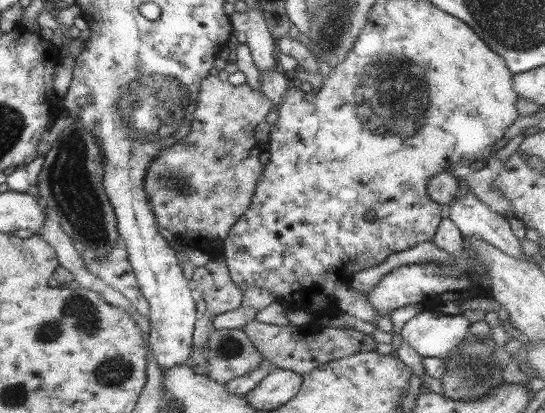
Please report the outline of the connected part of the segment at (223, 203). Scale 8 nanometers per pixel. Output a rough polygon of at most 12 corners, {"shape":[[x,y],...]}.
{"shape":[[200,83],[189,133],[143,190],[157,224],[220,256],[264,165],[276,105],[247,83]]}

